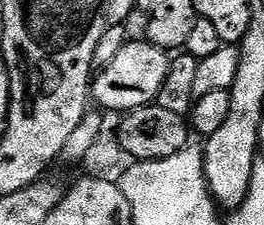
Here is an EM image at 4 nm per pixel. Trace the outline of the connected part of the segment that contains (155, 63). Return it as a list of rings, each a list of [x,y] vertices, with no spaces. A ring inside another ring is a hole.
[[[140,42],[125,43],[111,63],[96,72],[91,83],[91,95],[98,108],[106,112],[128,113],[134,111],[136,107],[156,104],[159,89],[163,89],[163,81],[167,81],[171,55],[170,52],[159,49],[154,43]]]

